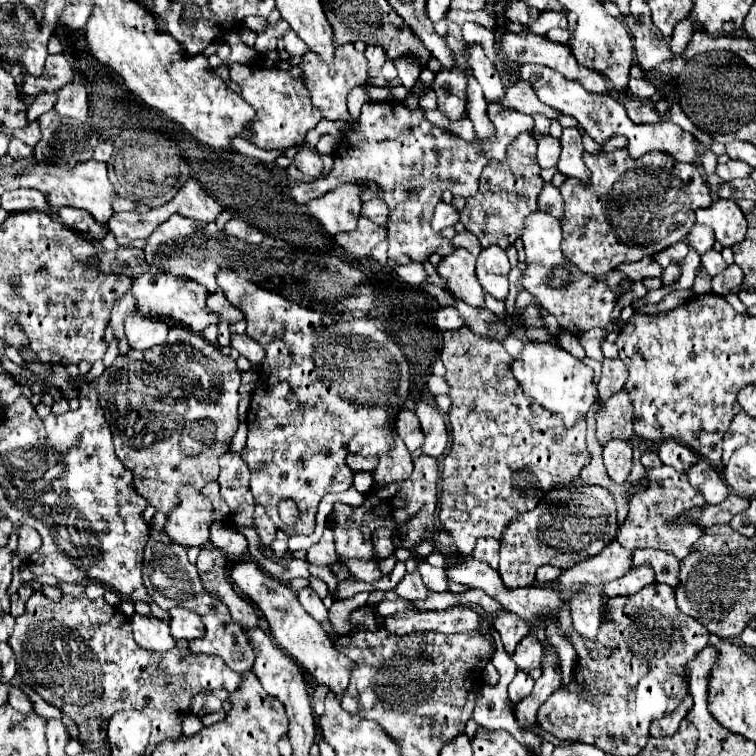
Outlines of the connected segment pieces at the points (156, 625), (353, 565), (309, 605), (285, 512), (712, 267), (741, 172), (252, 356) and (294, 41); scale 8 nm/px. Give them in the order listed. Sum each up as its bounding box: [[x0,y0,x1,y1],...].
[[131,616,175,652],[347,560,383,582],[297,588,328,622],[279,498,299,524],[701,250,727,276],[717,160,753,180],[231,334,265,364],[283,30,309,56]]

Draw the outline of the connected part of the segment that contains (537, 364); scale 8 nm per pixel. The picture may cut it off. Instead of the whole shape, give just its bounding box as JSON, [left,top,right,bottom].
[511,342,599,428]

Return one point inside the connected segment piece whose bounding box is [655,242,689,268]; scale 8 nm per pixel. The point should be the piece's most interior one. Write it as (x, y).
(674, 254)

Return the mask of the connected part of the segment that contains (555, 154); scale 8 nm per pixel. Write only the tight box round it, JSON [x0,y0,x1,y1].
[533,130,561,168]

